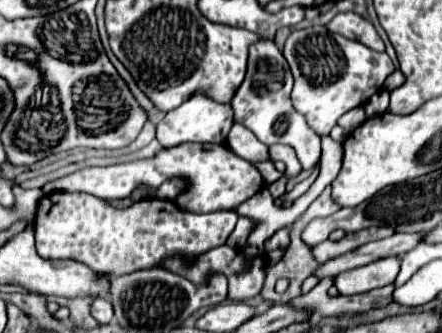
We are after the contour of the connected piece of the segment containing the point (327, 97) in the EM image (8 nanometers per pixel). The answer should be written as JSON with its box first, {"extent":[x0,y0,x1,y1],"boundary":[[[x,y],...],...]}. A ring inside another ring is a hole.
{"extent":[284,26,394,134],"boundary":[[[324,26],[294,30],[286,40],[284,58],[294,74],[294,108],[318,134],[328,134],[344,112],[364,106],[372,94],[382,90],[384,80],[394,72],[394,64],[386,52],[380,54],[370,50],[368,46],[344,38],[342,34],[334,34]]]}

